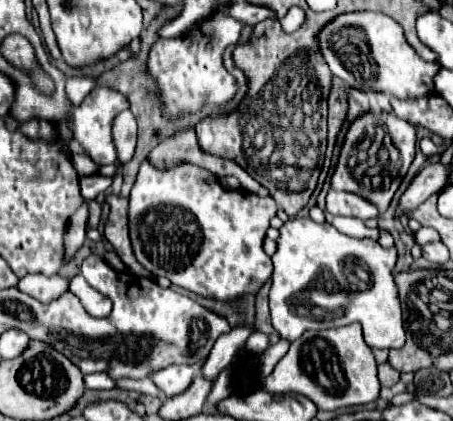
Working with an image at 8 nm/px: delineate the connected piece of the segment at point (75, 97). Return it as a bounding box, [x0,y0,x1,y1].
[66,77,98,105]

